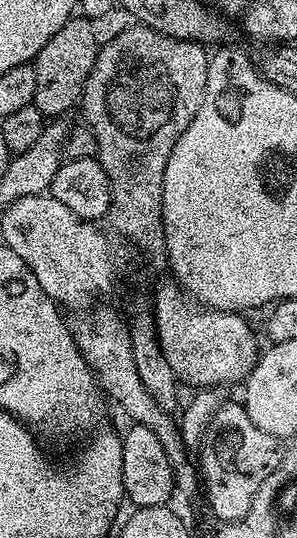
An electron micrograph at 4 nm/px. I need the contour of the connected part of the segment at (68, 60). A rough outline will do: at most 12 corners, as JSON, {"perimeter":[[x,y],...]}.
{"perimeter":[[74,16],[38,52],[32,105],[56,120],[94,68],[91,21]]}

